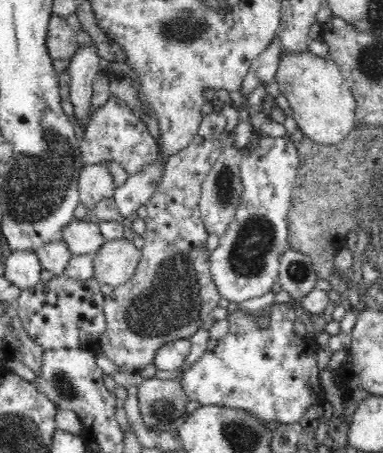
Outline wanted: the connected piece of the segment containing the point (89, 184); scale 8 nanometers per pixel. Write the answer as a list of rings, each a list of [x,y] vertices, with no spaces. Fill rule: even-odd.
[[[105,163],[86,166],[79,177],[79,202],[88,208],[87,218],[91,218],[92,209],[105,198],[113,198],[115,181]]]

